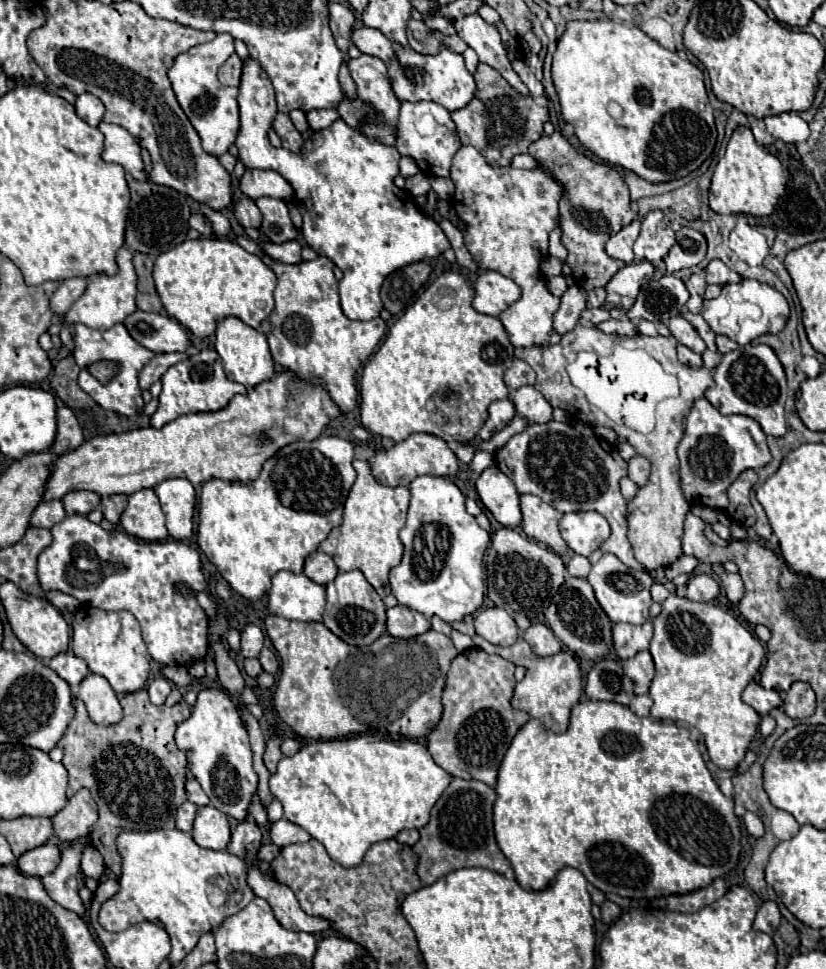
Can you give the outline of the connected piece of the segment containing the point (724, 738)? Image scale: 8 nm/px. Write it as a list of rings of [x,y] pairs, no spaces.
[[[669,595],[661,605],[663,611],[653,621],[655,635],[649,647],[655,661],[655,677],[649,689],[649,697],[653,699],[651,717],[681,721],[697,727],[703,733],[711,761],[721,769],[733,769],[743,761],[745,751],[759,729],[761,717],[753,707],[741,701],[741,693],[757,675],[765,649],[761,647],[759,639],[753,637],[733,615],[713,603],[695,603],[685,597]]]

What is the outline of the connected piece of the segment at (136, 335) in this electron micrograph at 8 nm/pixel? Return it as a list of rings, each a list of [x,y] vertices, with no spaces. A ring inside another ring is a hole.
[[[137,309],[125,319],[125,327],[137,343],[153,353],[185,353],[191,347],[185,327],[169,315]]]

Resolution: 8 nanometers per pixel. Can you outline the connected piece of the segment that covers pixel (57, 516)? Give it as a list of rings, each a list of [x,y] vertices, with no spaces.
[[[51,499],[51,501],[41,501],[39,507],[35,509],[33,517],[31,517],[31,525],[35,527],[45,527],[51,529],[55,523],[65,519],[65,509],[63,503],[59,499]]]

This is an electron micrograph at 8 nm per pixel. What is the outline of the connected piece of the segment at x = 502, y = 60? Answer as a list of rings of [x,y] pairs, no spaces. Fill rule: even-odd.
[[[479,13],[461,17],[459,21],[455,21],[455,29],[457,35],[479,55],[479,61],[493,67],[495,71],[501,73],[501,77],[519,93],[527,95],[527,87],[523,85],[523,81],[519,79],[519,75],[513,71],[507,53],[503,49],[503,41],[497,33],[497,29],[493,25],[487,25],[487,21],[483,21],[483,17],[479,17]]]

